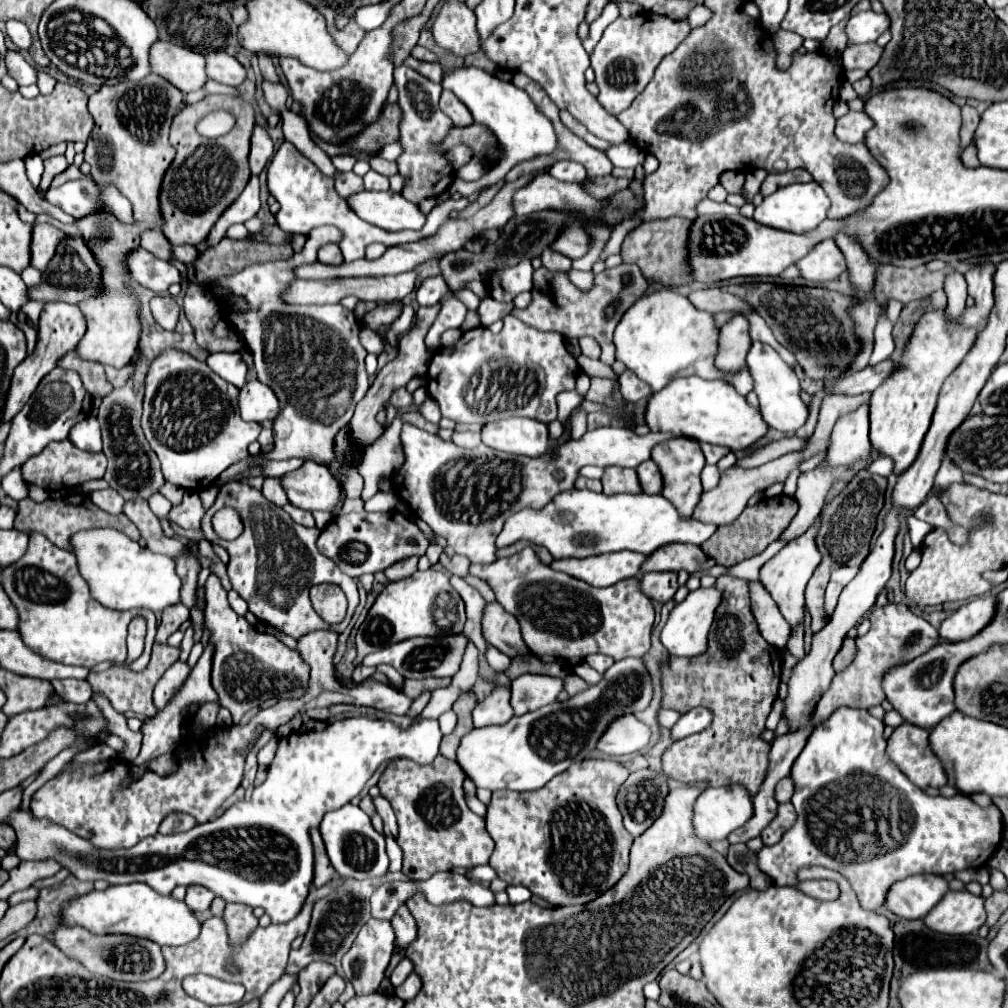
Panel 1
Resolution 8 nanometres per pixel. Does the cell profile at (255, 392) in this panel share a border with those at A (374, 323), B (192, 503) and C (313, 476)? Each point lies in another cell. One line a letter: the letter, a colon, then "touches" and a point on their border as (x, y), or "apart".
A: apart
B: apart
C: apart

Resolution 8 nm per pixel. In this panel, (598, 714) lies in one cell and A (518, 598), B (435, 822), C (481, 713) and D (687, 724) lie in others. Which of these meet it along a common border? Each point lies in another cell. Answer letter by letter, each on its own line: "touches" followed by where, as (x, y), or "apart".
A: touches (628, 656)
B: touches (462, 768)
C: touches (495, 724)
D: apart

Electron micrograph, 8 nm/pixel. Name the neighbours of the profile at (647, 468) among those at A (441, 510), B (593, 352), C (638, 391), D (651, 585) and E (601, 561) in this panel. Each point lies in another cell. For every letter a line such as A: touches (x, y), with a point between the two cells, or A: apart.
A: touches (643, 462)
B: apart
C: apart
D: apart
E: apart

